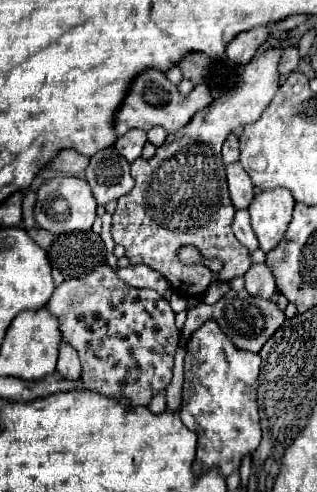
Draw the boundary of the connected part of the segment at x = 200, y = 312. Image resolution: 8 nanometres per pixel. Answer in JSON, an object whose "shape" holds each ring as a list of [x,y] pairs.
{"shape":[[[229,290],[219,302],[215,302],[213,306],[207,306],[207,304],[199,304],[195,306],[193,310],[187,312],[187,322],[181,330],[181,334],[185,334],[185,338],[188,339],[193,330],[197,330],[203,322],[207,320],[215,320],[219,324],[219,328],[229,336],[229,340],[237,346],[237,348],[243,348],[243,350],[249,350],[249,352],[259,352],[263,348],[263,344],[273,336],[273,332],[283,324],[285,320],[285,314],[283,310],[273,304],[271,300],[261,300],[261,298],[253,298],[249,296],[247,290]]]}

